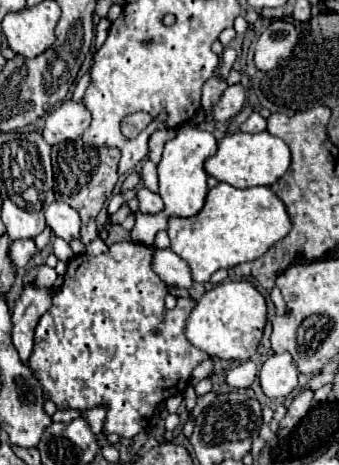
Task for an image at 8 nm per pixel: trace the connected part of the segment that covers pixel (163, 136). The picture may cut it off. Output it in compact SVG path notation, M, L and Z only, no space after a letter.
M164 128L164 130L158 130L158 132L154 132L154 134L150 136L150 140L148 140L148 158L150 158L154 164L160 162L164 144L166 144L170 138L174 138L174 136L176 136L176 130L174 130L174 128Z

